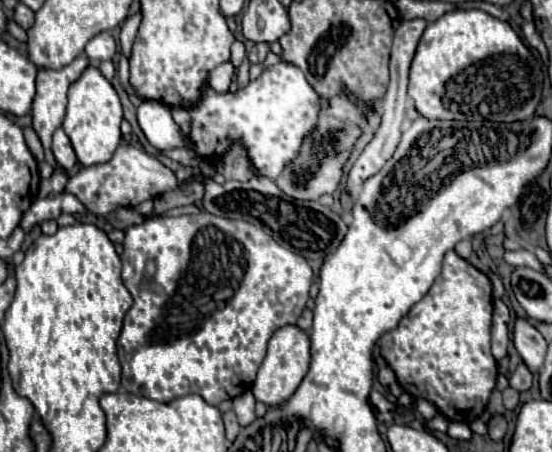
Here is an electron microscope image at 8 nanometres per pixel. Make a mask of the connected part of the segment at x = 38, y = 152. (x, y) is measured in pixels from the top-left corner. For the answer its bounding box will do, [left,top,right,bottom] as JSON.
[23,127,45,162]

